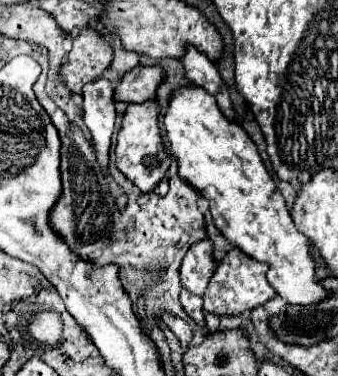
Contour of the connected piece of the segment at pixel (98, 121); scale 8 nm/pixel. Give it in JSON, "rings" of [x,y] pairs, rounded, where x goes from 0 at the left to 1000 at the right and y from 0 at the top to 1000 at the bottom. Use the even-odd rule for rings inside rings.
{"rings":[[[290,207],[249,229],[249,330],[272,356],[290,431],[302,447],[314,447],[320,436],[325,362],[343,319],[331,245],[337,234],[314,207]]]}

